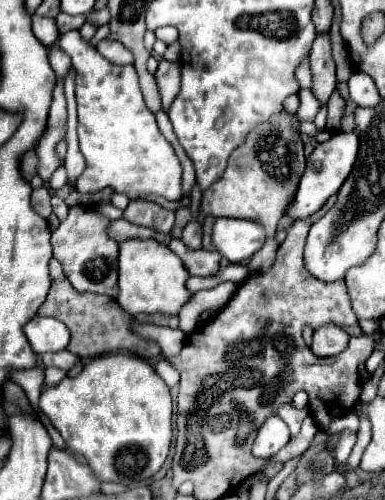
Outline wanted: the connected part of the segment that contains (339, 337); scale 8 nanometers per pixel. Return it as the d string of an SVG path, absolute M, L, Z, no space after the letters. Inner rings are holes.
M328 323L328 325L322 325L314 331L314 339L312 339L310 349L318 357L332 357L332 355L342 353L348 347L348 341L350 341L350 335L342 327Z

